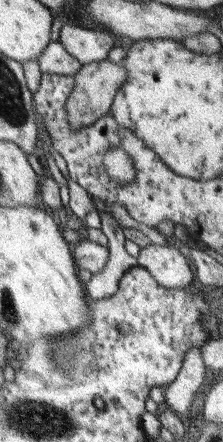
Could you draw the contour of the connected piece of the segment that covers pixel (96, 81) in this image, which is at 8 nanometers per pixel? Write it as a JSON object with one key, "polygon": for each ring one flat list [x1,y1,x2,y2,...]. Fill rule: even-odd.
{"polygon":[[99,61,82,65,81,70,73,74,75,77,75,86,72,94,66,100,66,113,70,125,76,129,91,125,101,116,110,112,116,92,125,84,128,70,119,63]]}

